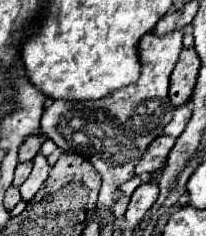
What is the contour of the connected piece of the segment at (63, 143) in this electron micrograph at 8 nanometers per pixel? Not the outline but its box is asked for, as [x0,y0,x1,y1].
[42,30,184,216]

